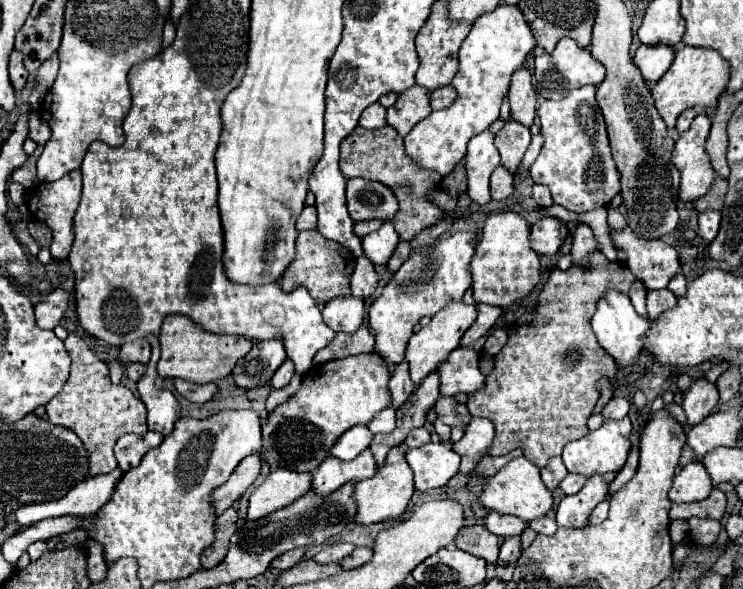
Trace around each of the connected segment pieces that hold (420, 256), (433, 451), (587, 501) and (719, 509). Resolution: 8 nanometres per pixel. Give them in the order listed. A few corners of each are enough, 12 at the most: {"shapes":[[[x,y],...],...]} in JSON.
{"shapes":[[[441,219],[369,309],[375,353],[405,359],[413,325],[471,287],[477,225]],[[451,443],[407,451],[415,489],[443,487],[459,471]],[[591,475],[557,507],[557,525],[583,529],[605,499],[603,475]],[[713,489],[703,501],[673,505],[671,519],[721,519],[725,493]]]}

